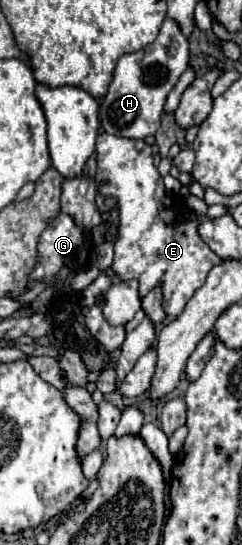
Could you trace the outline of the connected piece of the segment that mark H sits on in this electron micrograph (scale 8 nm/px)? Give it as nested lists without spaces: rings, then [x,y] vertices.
[[[165,17],[161,31],[153,43],[149,43],[141,51],[123,55],[119,59],[117,73],[113,73],[107,97],[101,99],[99,119],[103,129],[109,135],[127,139],[143,139],[147,135],[155,135],[161,123],[165,97],[169,95],[181,73],[187,69],[187,65],[189,65],[187,37],[181,33],[179,25],[171,17]]]

